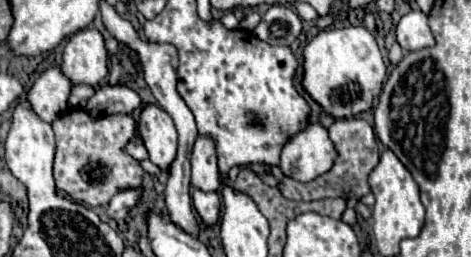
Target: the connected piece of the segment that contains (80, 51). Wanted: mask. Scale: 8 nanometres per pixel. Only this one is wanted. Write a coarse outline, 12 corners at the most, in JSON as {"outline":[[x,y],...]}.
{"outline":[[96,28],[64,46],[62,72],[74,84],[108,76],[108,50]]}

